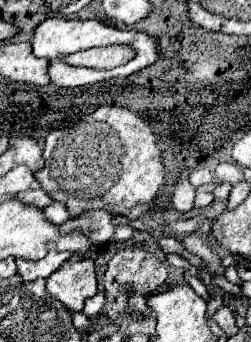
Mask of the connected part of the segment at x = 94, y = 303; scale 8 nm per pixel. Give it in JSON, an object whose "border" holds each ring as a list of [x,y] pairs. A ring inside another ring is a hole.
{"border":[[[97,293],[95,297],[91,297],[91,299],[85,301],[85,309],[83,309],[83,313],[85,313],[93,323],[111,323],[109,317],[101,315],[103,299],[105,299],[105,295],[103,295],[103,293]]]}

